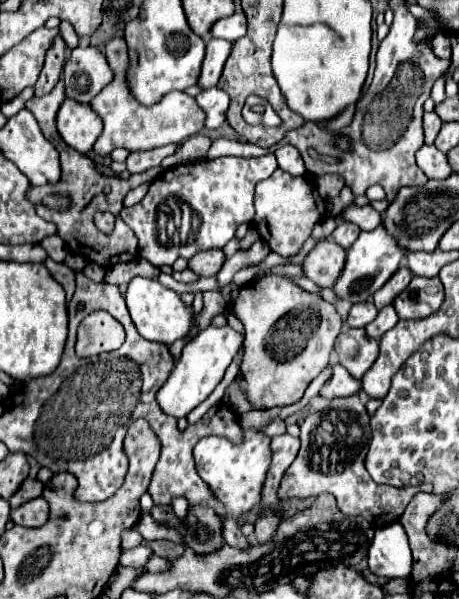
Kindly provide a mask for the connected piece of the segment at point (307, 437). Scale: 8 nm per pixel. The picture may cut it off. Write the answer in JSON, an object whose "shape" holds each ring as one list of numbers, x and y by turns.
{"shape":[[358,393,350,397,332,399,324,411,310,413,300,425,300,443,302,445,294,463,288,467,286,475,282,477,278,489,280,501,308,499,308,497,318,497,320,493,330,493,336,497,338,509,342,513,362,515,374,527,382,527,382,525,390,525,392,521,398,521,416,493,420,491,432,493,430,483,396,489,372,481,372,477,364,467,364,457,370,443,370,417]]}

